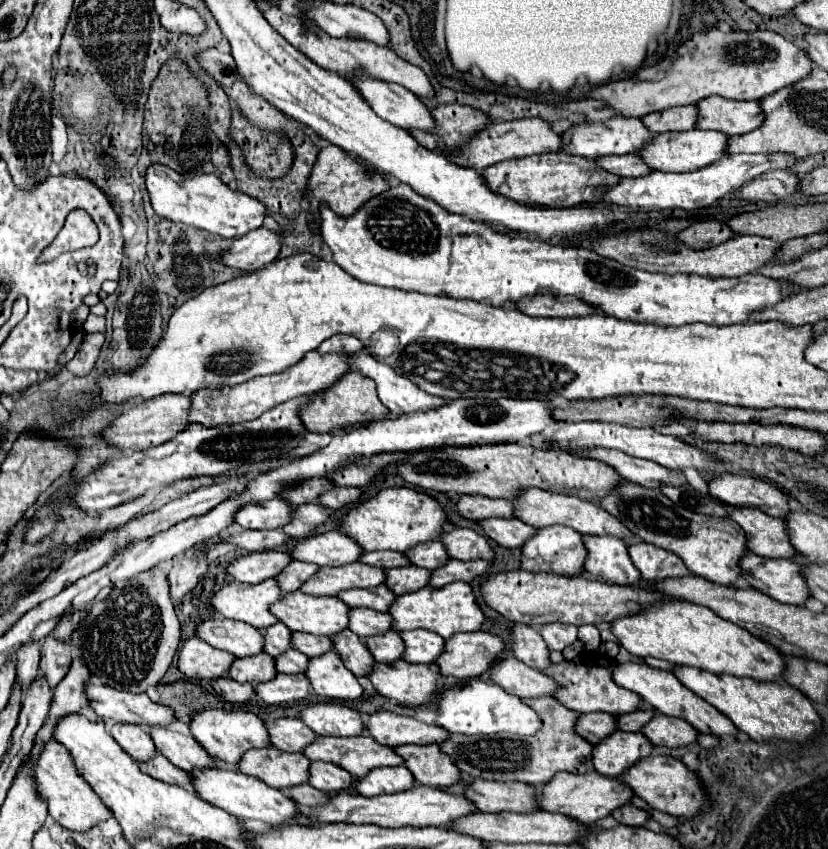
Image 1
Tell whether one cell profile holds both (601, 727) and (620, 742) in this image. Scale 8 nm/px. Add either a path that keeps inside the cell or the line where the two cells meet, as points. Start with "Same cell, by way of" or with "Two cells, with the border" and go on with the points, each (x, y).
Two cells, with the border (593, 746), (617, 730)

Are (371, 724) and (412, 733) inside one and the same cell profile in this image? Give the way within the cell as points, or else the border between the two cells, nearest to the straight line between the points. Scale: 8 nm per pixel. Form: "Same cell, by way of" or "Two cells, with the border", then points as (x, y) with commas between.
Same cell, by way of (403, 736)

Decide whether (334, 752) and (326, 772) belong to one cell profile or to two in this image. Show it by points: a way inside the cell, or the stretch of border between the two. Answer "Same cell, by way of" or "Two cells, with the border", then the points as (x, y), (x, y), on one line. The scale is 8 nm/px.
Two cells, with the border (311, 762), (318, 760), (335, 763), (338, 767), (348, 771), (354, 779)

